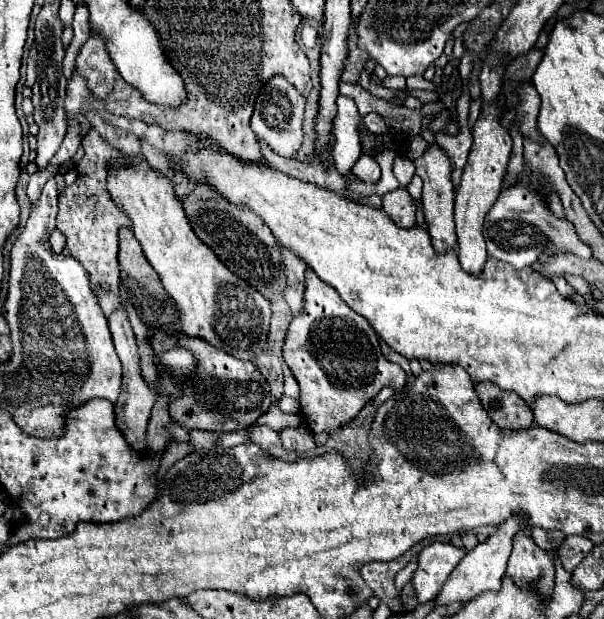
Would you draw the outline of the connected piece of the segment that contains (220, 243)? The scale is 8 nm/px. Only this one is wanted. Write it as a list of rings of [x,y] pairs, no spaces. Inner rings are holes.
[[[196,186],[196,190],[182,200],[188,220],[202,242],[206,242],[216,256],[240,278],[244,278],[250,286],[266,296],[266,290],[282,292],[286,286],[282,254],[278,242],[270,228],[264,224],[260,216],[250,212],[250,208],[240,208],[228,204],[224,196],[218,196],[210,186]]]

